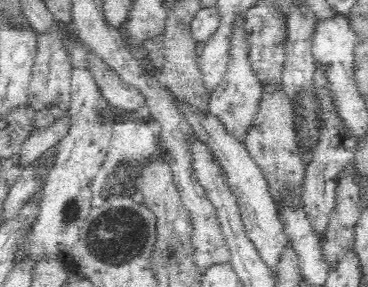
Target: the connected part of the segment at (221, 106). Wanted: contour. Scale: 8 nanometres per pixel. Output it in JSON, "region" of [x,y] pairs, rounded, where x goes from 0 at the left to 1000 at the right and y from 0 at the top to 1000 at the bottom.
{"region":[[[649,56],[633,98],[633,125],[628,125],[628,174],[622,195],[630,216],[622,223],[617,254],[609,261],[598,300],[573,324],[565,390],[590,404],[611,443],[611,456],[628,474],[644,481],[644,491],[663,498],[677,453],[685,446],[688,422],[698,408],[707,383],[712,331],[717,328],[717,300],[704,289],[704,275],[693,268],[693,247],[677,220],[677,171],[668,136],[668,111],[660,87],[663,59]]]}

